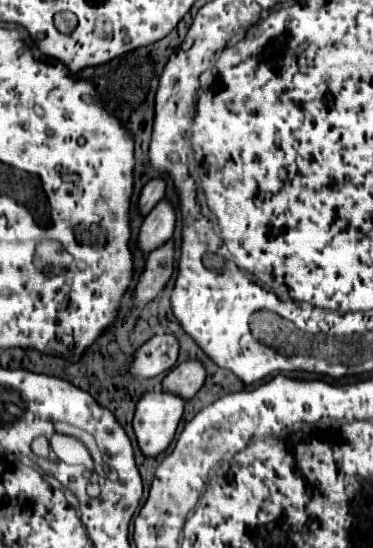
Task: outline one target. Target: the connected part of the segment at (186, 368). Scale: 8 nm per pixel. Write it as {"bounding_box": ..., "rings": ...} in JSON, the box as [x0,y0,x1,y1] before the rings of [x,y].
{"bounding_box":[161,360,205,400],"rings":[[[189,360],[189,362],[183,362],[183,364],[175,366],[173,370],[169,370],[169,374],[161,382],[161,388],[163,388],[163,392],[189,400],[203,386],[203,382],[205,382],[203,364],[197,360]]]}

